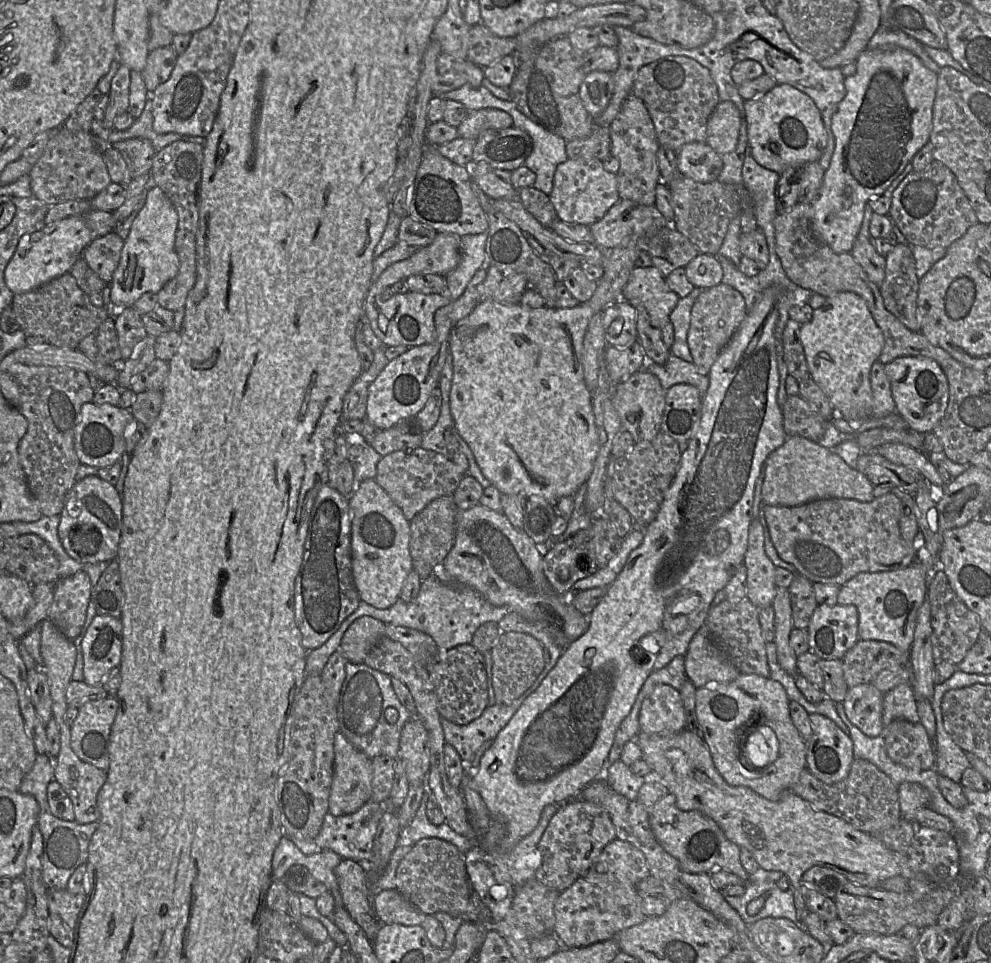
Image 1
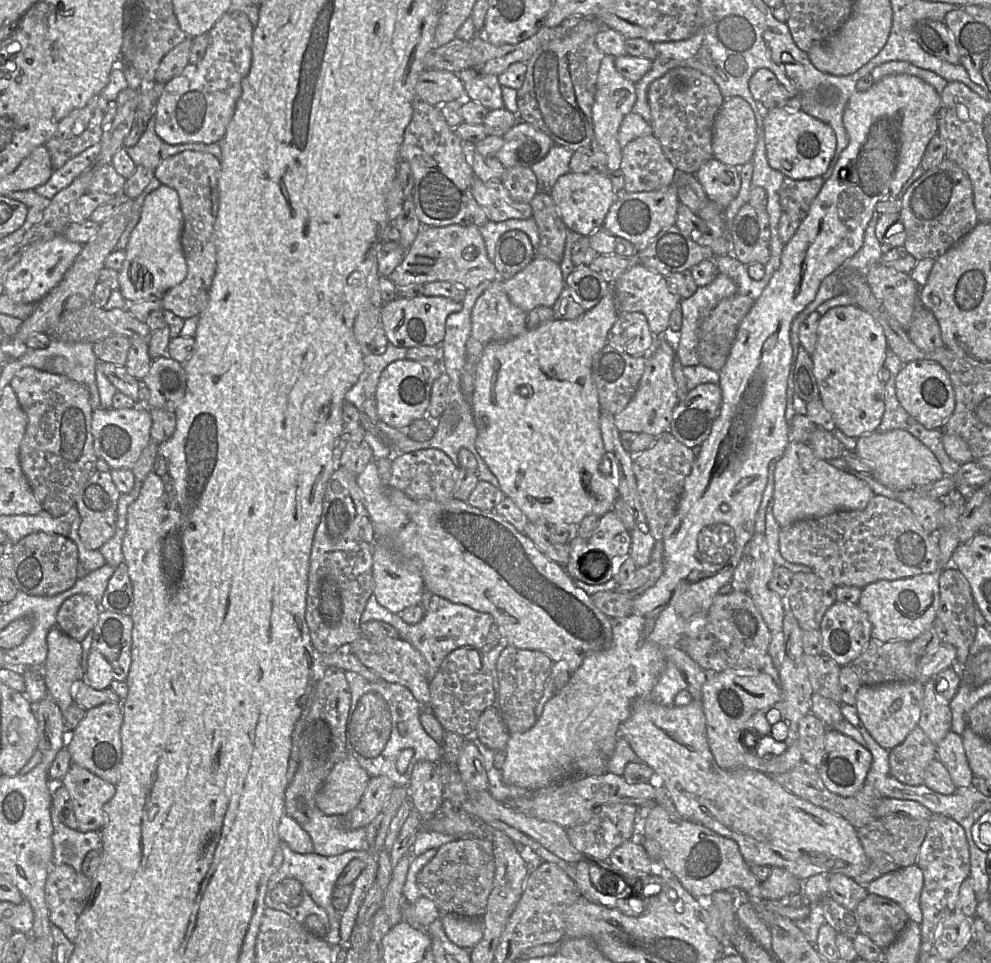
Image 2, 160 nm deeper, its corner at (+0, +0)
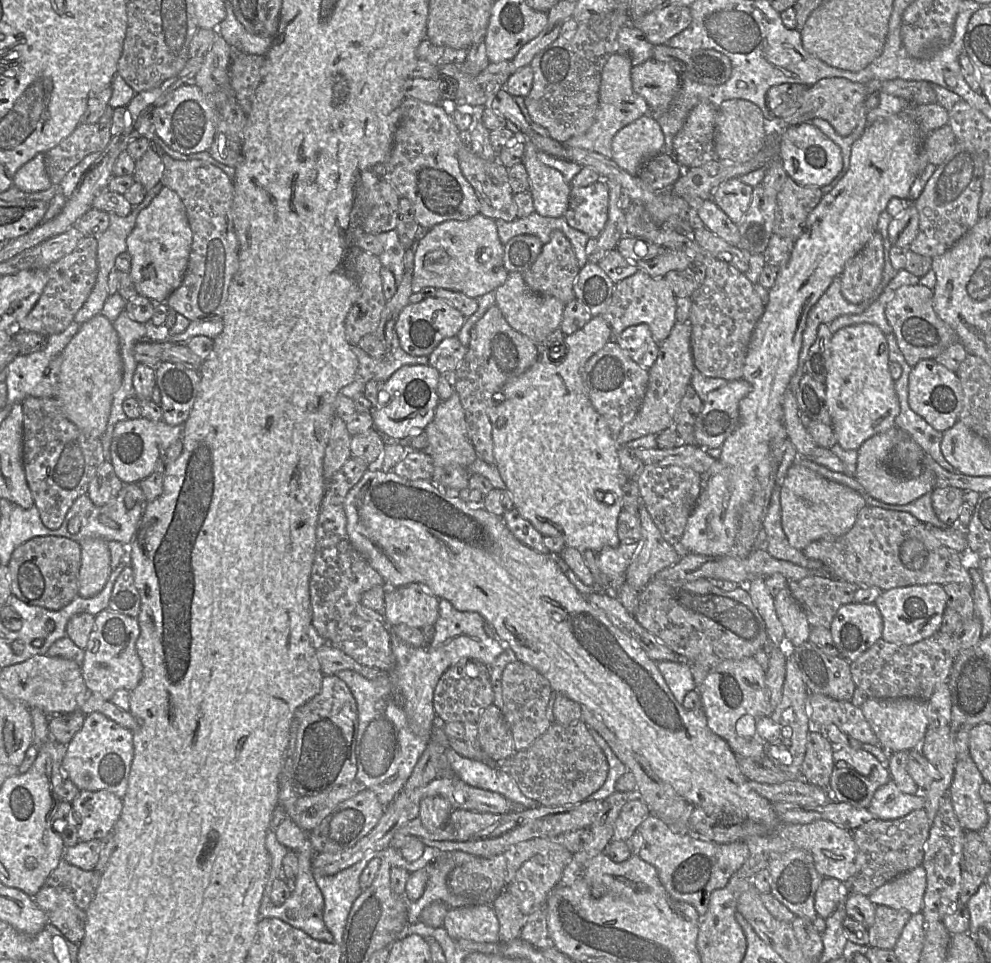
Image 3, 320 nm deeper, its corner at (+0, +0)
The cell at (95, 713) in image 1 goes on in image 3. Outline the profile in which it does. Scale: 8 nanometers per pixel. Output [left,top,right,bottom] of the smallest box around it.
[62,712,133,799]

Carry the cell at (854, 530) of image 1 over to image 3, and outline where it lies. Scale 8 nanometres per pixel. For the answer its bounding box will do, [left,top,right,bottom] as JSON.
[803,505,973,594]

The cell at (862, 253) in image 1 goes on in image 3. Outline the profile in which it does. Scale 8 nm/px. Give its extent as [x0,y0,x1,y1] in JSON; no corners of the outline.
[885,283,959,367]

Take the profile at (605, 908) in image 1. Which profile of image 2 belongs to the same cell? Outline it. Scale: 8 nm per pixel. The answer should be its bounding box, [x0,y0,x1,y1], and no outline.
[608,839,654,878]

